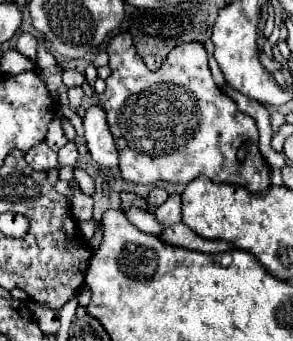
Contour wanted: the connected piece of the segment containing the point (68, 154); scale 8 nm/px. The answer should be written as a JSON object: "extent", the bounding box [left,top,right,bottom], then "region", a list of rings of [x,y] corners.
{"extent":[58,141,78,167],"region":[[[68,141],[68,143],[66,143],[60,151],[58,151],[58,161],[60,161],[60,167],[66,167],[66,165],[74,167],[76,159],[78,159],[78,149],[76,149],[76,143],[74,143],[74,141]]]}

